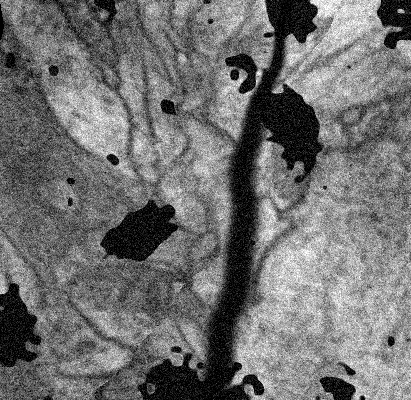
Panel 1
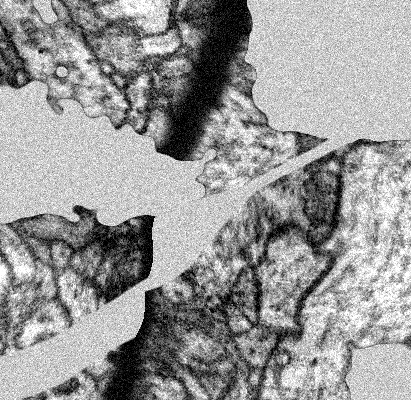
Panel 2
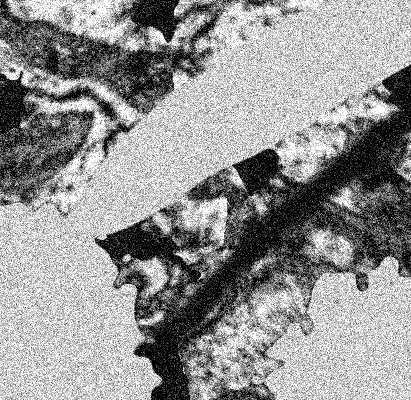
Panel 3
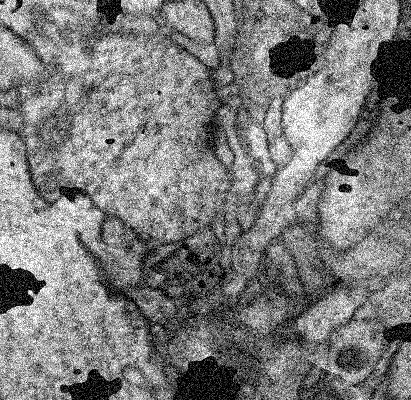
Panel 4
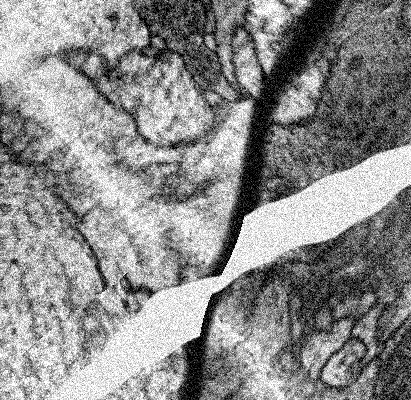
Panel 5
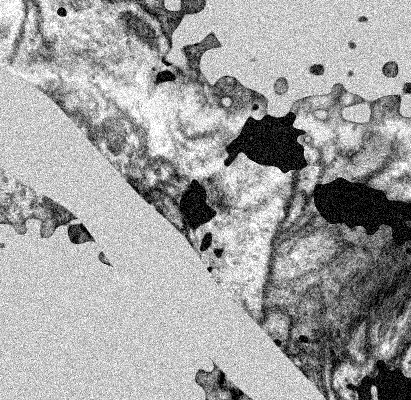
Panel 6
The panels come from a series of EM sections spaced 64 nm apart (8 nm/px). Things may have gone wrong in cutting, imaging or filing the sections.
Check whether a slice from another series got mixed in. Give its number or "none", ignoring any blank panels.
3

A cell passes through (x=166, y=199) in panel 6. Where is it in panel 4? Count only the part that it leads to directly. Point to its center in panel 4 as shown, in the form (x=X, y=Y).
(x=116, y=239)

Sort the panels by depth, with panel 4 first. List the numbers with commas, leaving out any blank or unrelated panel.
4, 2, 1, 5, 6

